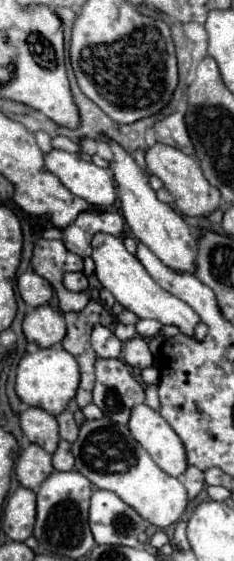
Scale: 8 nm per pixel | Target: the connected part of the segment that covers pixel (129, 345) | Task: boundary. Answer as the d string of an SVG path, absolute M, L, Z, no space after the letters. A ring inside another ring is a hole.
M134 337L134 339L126 341L122 347L122 357L130 367L146 369L152 365L152 353L148 349L146 339L142 339L142 337Z

